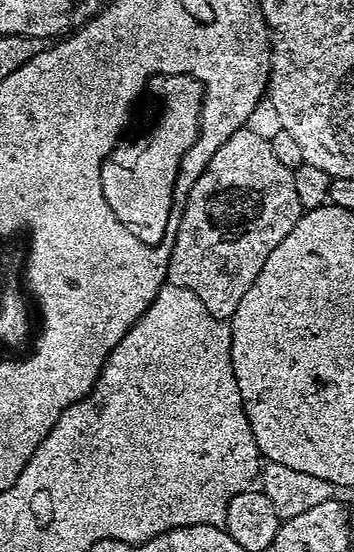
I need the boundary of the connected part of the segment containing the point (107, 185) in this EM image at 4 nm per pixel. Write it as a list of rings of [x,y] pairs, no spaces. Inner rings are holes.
[[[154,75],[147,87],[150,92],[153,90],[153,95],[161,106],[161,112],[157,115],[157,124],[154,125],[145,148],[129,164],[107,161],[101,166],[103,197],[105,199],[111,197],[113,201],[111,213],[115,213],[115,217],[119,217],[121,224],[129,231],[137,225],[141,231],[151,231],[153,221],[157,223],[165,221],[173,173],[180,167],[184,154],[197,140],[200,125],[203,122],[201,106],[204,108],[207,103],[205,88],[198,79],[190,75]],[[127,195],[135,195],[135,197],[143,195],[143,197],[155,197],[155,199],[135,199],[135,201],[123,199],[121,201],[121,197],[127,197]]]

